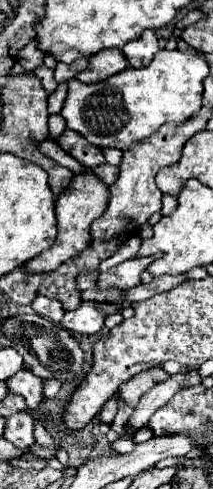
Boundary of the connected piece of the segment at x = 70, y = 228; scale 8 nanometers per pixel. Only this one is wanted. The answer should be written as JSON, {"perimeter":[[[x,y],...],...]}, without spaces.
{"perimeter":[[[83,173],[83,175],[75,175],[71,181],[71,187],[57,199],[55,203],[55,213],[57,213],[57,241],[53,241],[53,245],[49,249],[45,249],[45,253],[41,253],[41,257],[33,257],[33,261],[29,261],[29,265],[25,265],[29,269],[29,273],[47,273],[57,269],[63,261],[79,255],[91,241],[91,223],[103,215],[103,211],[107,209],[107,199],[109,199],[109,187],[103,185],[93,173]]]}

